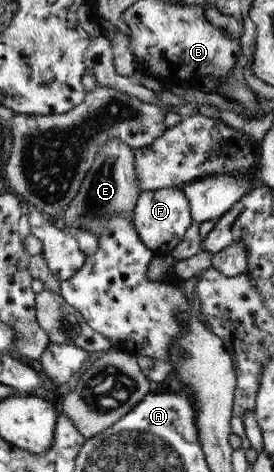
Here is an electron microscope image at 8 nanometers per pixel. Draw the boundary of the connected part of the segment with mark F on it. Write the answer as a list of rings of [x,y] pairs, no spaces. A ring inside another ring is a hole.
[[[181,189],[144,191],[137,197],[133,215],[134,228],[139,237],[158,257],[171,254],[183,239],[186,230],[192,226],[189,199]]]

